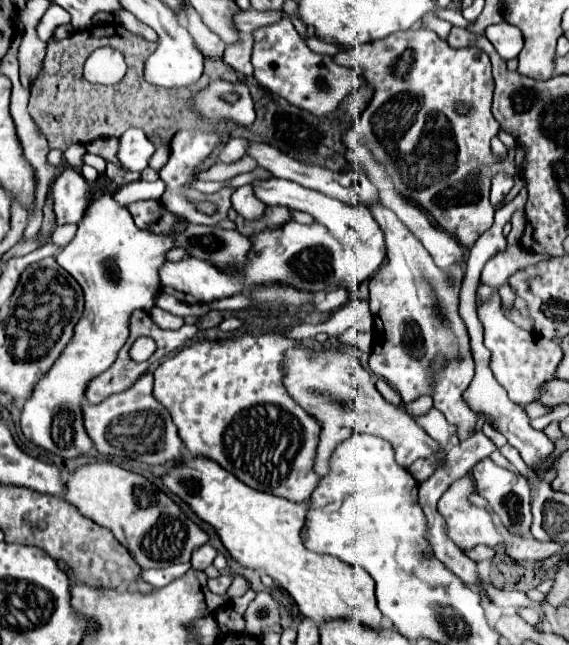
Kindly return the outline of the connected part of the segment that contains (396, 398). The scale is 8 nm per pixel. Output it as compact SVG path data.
M376 379L376 389L382 393L382 397L386 399L386 401L390 401L392 405L400 405L402 401L400 401L400 395L384 381L384 379Z

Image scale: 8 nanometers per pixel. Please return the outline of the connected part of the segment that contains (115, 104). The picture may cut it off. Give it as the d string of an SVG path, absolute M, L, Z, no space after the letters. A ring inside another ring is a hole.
M90 27L88 31L76 31L74 35L70 35L64 41L58 41L58 43L50 41L50 43L52 45L48 45L46 57L42 61L42 71L38 73L36 81L30 87L30 105L28 105L30 115L36 119L42 133L48 137L50 149L64 151L74 143L86 145L86 143L92 143L100 137L120 137L124 131L128 131L132 127L142 129L146 135L154 135L154 139L152 139L154 145L168 143L168 135L176 133L176 131L170 131L170 125L178 125L178 121L182 123L182 119L184 119L182 103L174 103L172 89L150 85L144 79L144 63L150 57L150 53L156 49L156 43L148 43L146 39L142 39L140 35L132 35L124 27ZM100 45L120 49L126 57L128 73L116 85L92 85L92 83L84 81L84 77L82 77L82 67L84 67L88 53L92 53L92 49L96 49Z

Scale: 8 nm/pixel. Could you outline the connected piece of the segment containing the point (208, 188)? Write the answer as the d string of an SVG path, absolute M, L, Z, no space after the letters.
M228 179L228 181L224 181L224 183L204 183L204 181L194 181L192 183L192 187L194 189L198 189L198 191L202 191L202 193L216 193L220 187L224 187L224 185L230 185L232 187L232 179Z

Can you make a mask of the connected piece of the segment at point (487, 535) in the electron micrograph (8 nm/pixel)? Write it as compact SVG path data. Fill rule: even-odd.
M464 475L460 479L456 479L440 497L438 501L438 511L444 515L446 525L448 525L448 537L454 539L454 543L462 549L462 551L470 551L476 545L490 545L496 547L500 543L500 535L492 523L492 515L486 509L480 509L476 505L470 503L470 495L474 493L474 479Z

